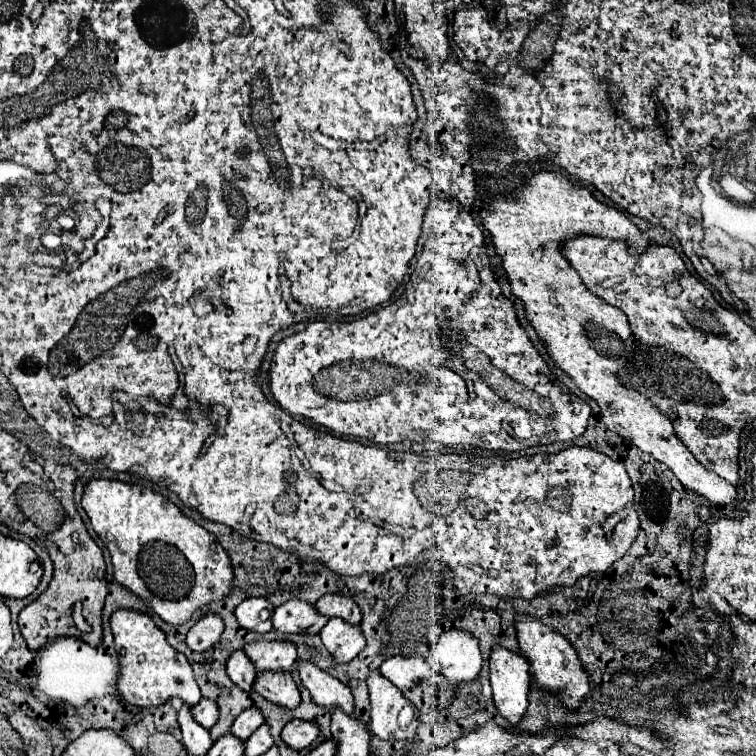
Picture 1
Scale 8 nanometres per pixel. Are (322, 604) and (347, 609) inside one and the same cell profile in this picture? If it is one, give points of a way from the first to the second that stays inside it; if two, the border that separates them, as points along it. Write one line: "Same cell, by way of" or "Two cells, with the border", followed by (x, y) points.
Same cell, by way of (334, 610)

